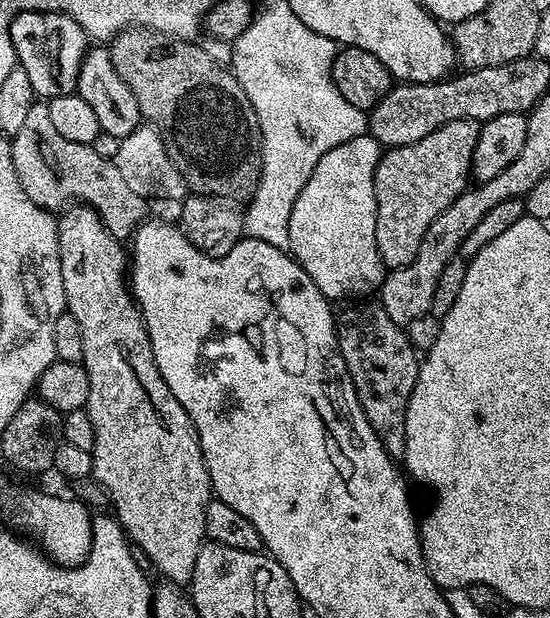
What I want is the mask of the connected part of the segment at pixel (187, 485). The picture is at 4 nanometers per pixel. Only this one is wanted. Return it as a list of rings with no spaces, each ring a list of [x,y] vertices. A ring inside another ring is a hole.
[[[89,205],[79,206],[72,207],[64,216],[59,216],[56,224],[56,241],[58,243],[58,249],[60,250],[64,305],[67,314],[72,315],[74,321],[78,321],[78,325],[82,328],[82,349],[84,350],[84,362],[82,366],[88,374],[88,401],[86,410],[90,421],[94,425],[94,445],[91,449],[91,478],[95,479],[97,483],[100,483],[102,489],[108,495],[108,502],[111,510],[114,512],[114,518],[123,527],[124,534],[128,536],[129,540],[137,548],[140,546],[144,550],[145,556],[143,555],[143,558],[145,560],[148,558],[169,579],[165,579],[169,584],[177,585],[176,583],[184,583],[184,585],[188,585],[192,581],[194,561],[198,561],[198,553],[206,539],[204,534],[206,509],[208,508],[210,500],[213,498],[212,482],[210,481],[208,470],[202,457],[202,445],[198,441],[196,427],[190,421],[186,409],[182,409],[178,397],[174,397],[174,393],[170,393],[166,381],[162,381],[162,373],[158,369],[158,365],[154,359],[154,353],[152,352],[152,341],[148,335],[148,326],[144,323],[141,309],[138,306],[137,300],[134,298],[133,292],[130,290],[129,280],[127,278],[124,280],[124,255],[126,259],[126,251],[125,248],[124,251],[120,248],[123,247],[121,240],[117,239],[108,231],[106,224],[100,219],[100,212],[97,208]]]

